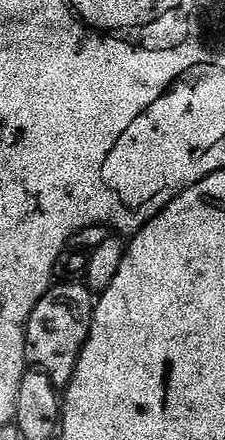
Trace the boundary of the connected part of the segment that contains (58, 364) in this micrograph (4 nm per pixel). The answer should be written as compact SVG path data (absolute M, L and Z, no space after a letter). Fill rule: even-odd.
M56 283L37 302L33 314L29 314L25 334L25 358L34 371L45 374L49 382L60 390L71 385L81 350L91 329L93 294L86 283Z

